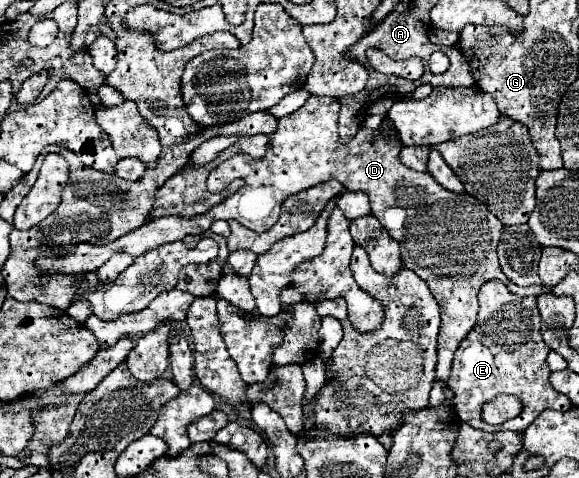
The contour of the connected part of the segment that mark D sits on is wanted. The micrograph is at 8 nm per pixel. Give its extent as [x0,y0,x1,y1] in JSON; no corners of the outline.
[35,97,543,407]

